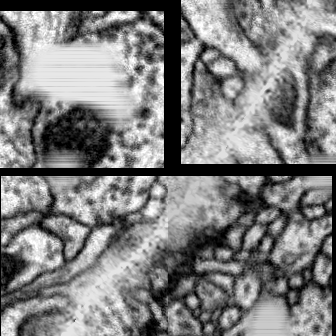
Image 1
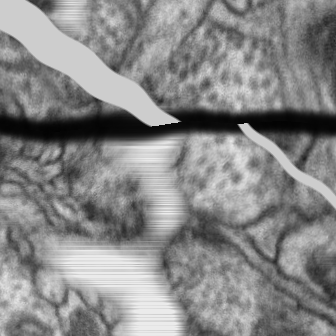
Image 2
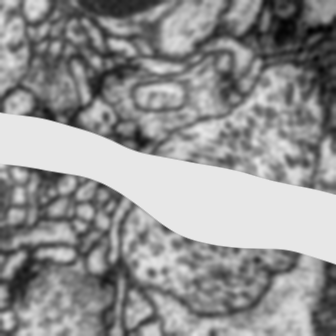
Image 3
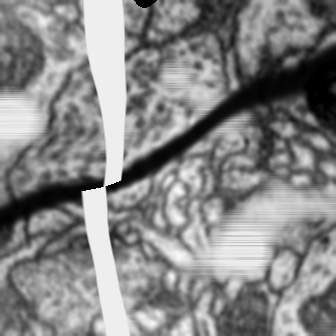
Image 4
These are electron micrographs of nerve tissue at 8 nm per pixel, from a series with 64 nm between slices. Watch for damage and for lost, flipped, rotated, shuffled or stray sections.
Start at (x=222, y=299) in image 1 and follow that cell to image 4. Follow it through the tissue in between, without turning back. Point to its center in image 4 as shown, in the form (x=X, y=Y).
(x=214, y=209)

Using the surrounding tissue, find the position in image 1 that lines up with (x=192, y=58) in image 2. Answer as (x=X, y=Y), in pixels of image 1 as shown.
(x=151, y=48)

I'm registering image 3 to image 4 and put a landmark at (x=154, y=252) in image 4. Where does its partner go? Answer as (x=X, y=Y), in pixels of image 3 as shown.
(x=65, y=252)

